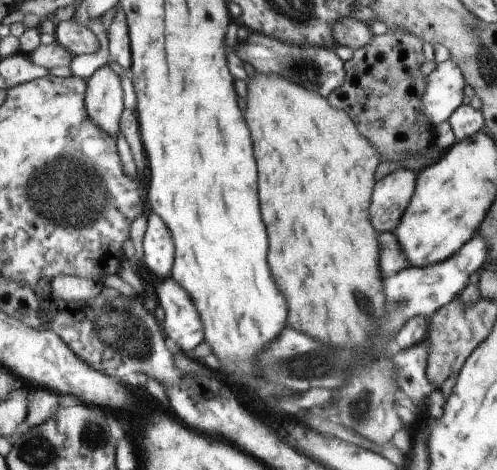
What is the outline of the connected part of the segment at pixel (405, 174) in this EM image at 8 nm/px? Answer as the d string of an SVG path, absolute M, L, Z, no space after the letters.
M397 168L375 184L371 221L377 231L391 231L404 215L413 193L413 172Z

